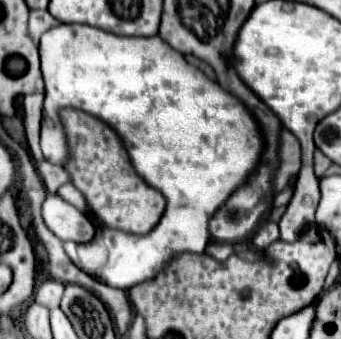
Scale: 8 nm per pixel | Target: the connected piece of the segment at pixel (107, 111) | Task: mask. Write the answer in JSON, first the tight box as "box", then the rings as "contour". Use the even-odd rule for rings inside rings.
{"box":[39,24,263,290],"contour":[[[59,24],[41,36],[39,54],[41,62],[61,62],[41,68],[47,90],[57,90],[57,94],[63,94],[63,104],[43,104],[41,150],[45,160],[51,164],[61,164],[67,158],[68,147],[59,110],[75,106],[111,124],[111,128],[115,128],[123,138],[135,170],[149,186],[157,188],[167,198],[167,218],[161,218],[161,222],[143,236],[101,224],[91,242],[65,242],[65,252],[73,264],[113,288],[129,290],[135,284],[153,278],[175,254],[201,254],[211,240],[209,220],[215,214],[215,208],[219,208],[219,204],[223,204],[235,188],[247,182],[247,176],[255,172],[255,164],[259,164],[259,156],[263,156],[263,136],[259,136],[259,124],[255,124],[255,118],[247,112],[247,106],[223,90],[217,82],[209,80],[197,66],[189,64],[181,52],[175,52],[169,44],[159,40],[159,36],[127,38],[91,28],[87,24]]]}

